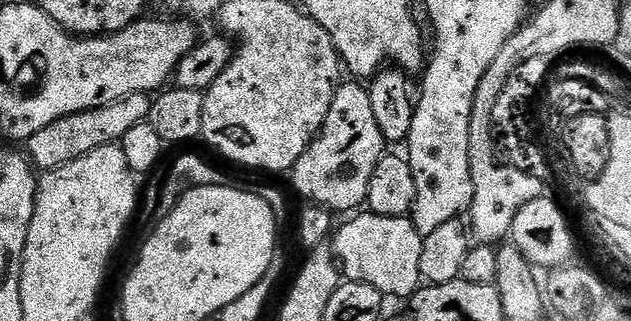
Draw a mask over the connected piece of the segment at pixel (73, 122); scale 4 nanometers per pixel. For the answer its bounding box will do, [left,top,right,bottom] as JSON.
[24,94,152,172]

